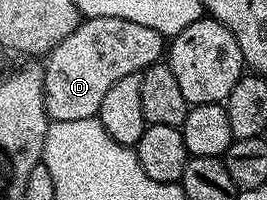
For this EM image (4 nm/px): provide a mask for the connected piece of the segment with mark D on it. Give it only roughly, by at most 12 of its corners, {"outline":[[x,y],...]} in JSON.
{"outline":[[91,17],[87,67],[43,67],[50,122],[97,117],[123,75],[158,64],[166,38]]}

